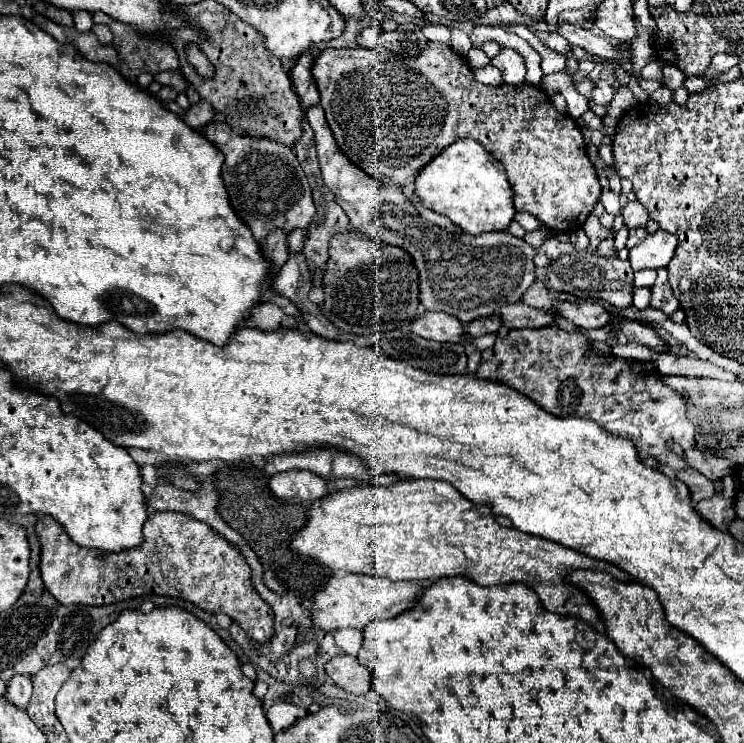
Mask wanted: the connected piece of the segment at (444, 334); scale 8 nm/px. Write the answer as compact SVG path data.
M428 311L412 321L412 333L440 343L460 343L464 337L464 325L448 313Z

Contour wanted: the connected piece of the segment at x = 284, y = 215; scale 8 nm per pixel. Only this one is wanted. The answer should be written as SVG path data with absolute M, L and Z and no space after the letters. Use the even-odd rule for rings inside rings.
M212 121L204 127L204 137L214 143L226 157L222 167L222 179L226 183L230 203L242 221L252 229L256 241L264 241L266 235L280 227L292 231L296 227L308 227L316 215L312 201L312 189L296 159L296 153L270 139L254 139L236 133L226 123Z

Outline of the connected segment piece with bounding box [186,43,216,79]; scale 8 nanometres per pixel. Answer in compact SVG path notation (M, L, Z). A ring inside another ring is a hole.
M188 43L186 45L186 57L188 57L188 63L196 69L198 75L202 75L206 79L212 79L216 75L214 65L210 63L210 59L202 53L202 49L196 43Z

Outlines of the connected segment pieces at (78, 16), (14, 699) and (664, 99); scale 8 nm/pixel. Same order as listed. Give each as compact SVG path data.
M77 11L73 13L74 28L77 31L90 31L94 25L90 13L86 11Z
M14 675L6 687L6 699L20 709L26 709L32 695L32 677L26 675Z
M662 85L658 91L654 91L654 93L650 95L650 101L652 101L654 105L658 105L658 107L666 107L666 105L672 103L672 91Z

